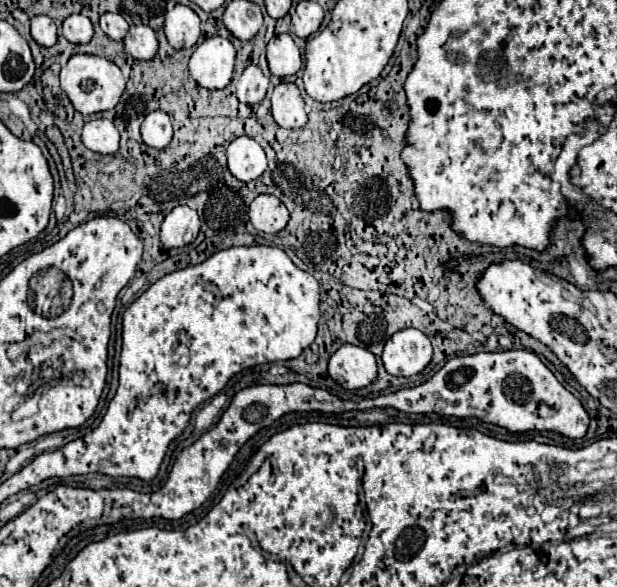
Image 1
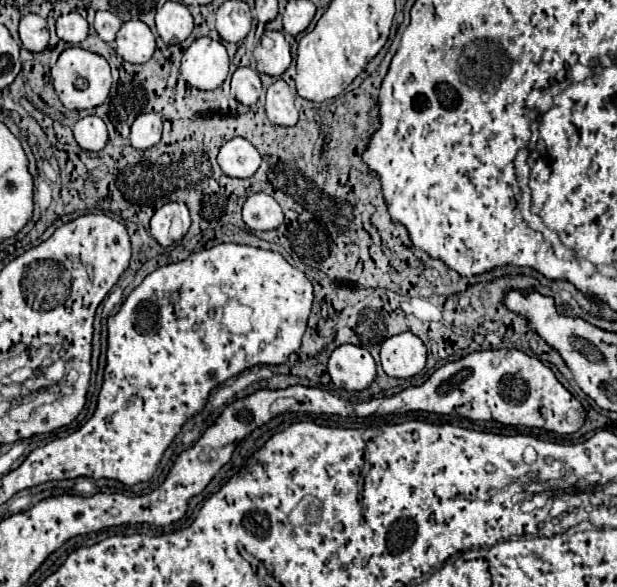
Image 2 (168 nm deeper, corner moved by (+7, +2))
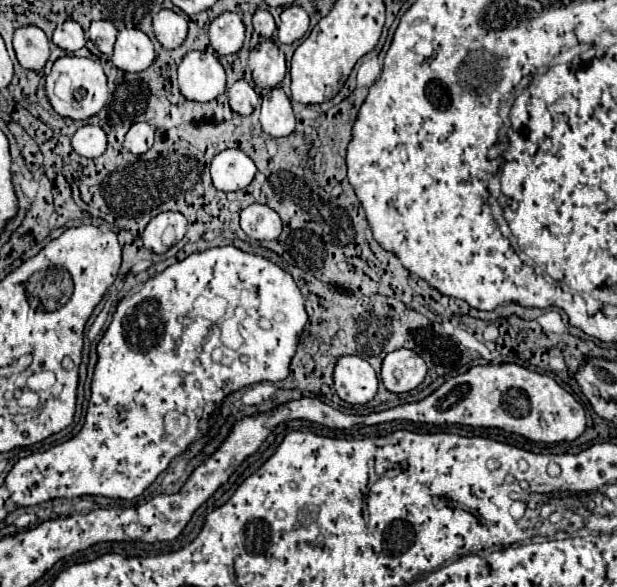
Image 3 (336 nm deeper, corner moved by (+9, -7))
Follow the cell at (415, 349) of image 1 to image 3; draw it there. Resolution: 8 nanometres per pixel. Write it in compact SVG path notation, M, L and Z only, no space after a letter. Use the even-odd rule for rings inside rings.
M411 349L391 351L383 359L381 379L387 391L391 393L407 393L415 389L427 375L425 361Z

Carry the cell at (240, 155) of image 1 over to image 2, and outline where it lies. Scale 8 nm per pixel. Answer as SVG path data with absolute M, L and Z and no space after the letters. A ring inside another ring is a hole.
M233 138L221 146L217 162L227 176L249 178L261 166L261 156L249 140Z

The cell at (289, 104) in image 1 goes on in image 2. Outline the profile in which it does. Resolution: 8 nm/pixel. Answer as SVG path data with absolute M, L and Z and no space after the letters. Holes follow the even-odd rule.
M277 80L267 88L265 112L271 124L295 126L299 120L299 110L295 108L295 96L285 80Z

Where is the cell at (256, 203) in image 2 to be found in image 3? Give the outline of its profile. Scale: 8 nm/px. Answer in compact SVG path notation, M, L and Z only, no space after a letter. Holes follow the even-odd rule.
M249 205L241 211L241 229L257 241L277 239L281 233L281 217L267 205Z

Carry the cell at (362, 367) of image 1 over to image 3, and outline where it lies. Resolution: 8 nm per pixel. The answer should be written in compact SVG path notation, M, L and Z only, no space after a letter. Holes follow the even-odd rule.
M345 355L335 365L335 391L337 395L351 403L351 405L363 405L371 401L377 395L377 375L373 367L355 355Z

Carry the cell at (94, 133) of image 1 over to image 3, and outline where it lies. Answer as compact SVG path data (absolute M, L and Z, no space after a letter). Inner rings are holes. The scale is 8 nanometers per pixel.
M85 125L79 127L73 135L73 149L87 159L95 159L105 153L107 149L107 137L105 131L99 125Z

